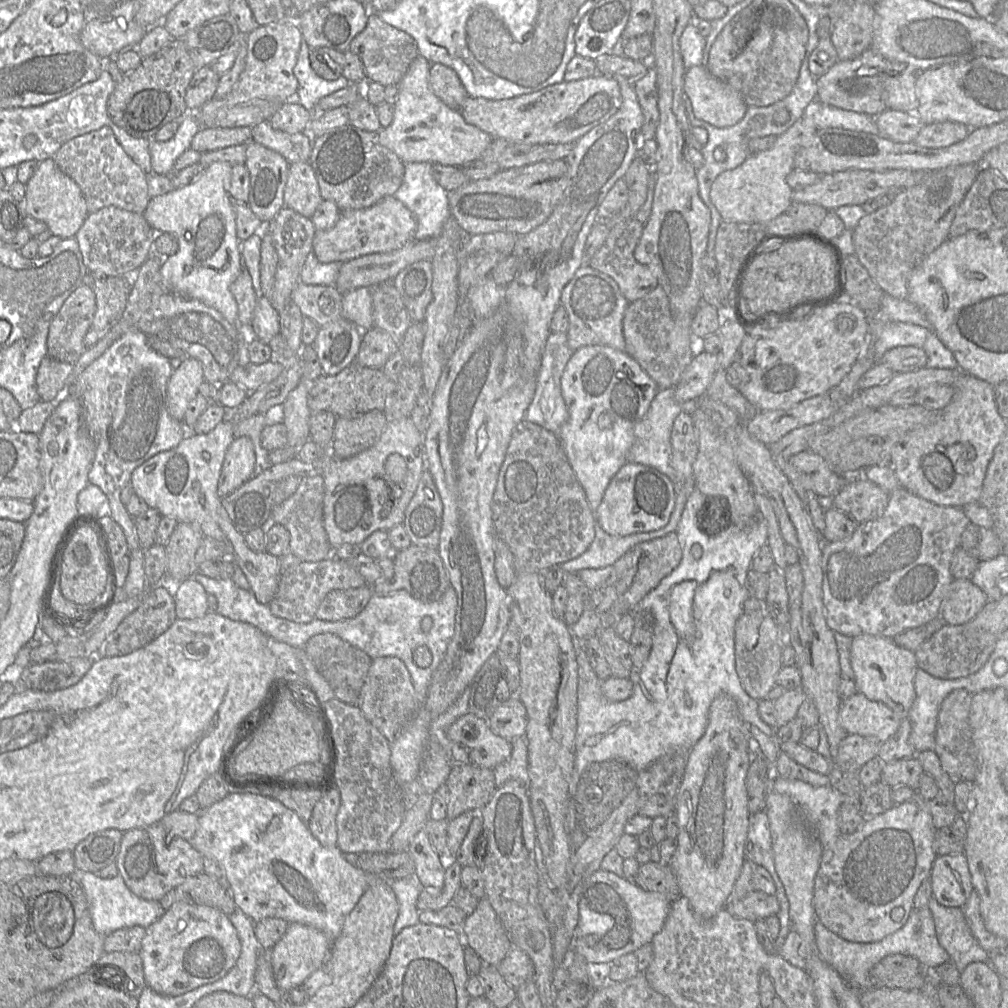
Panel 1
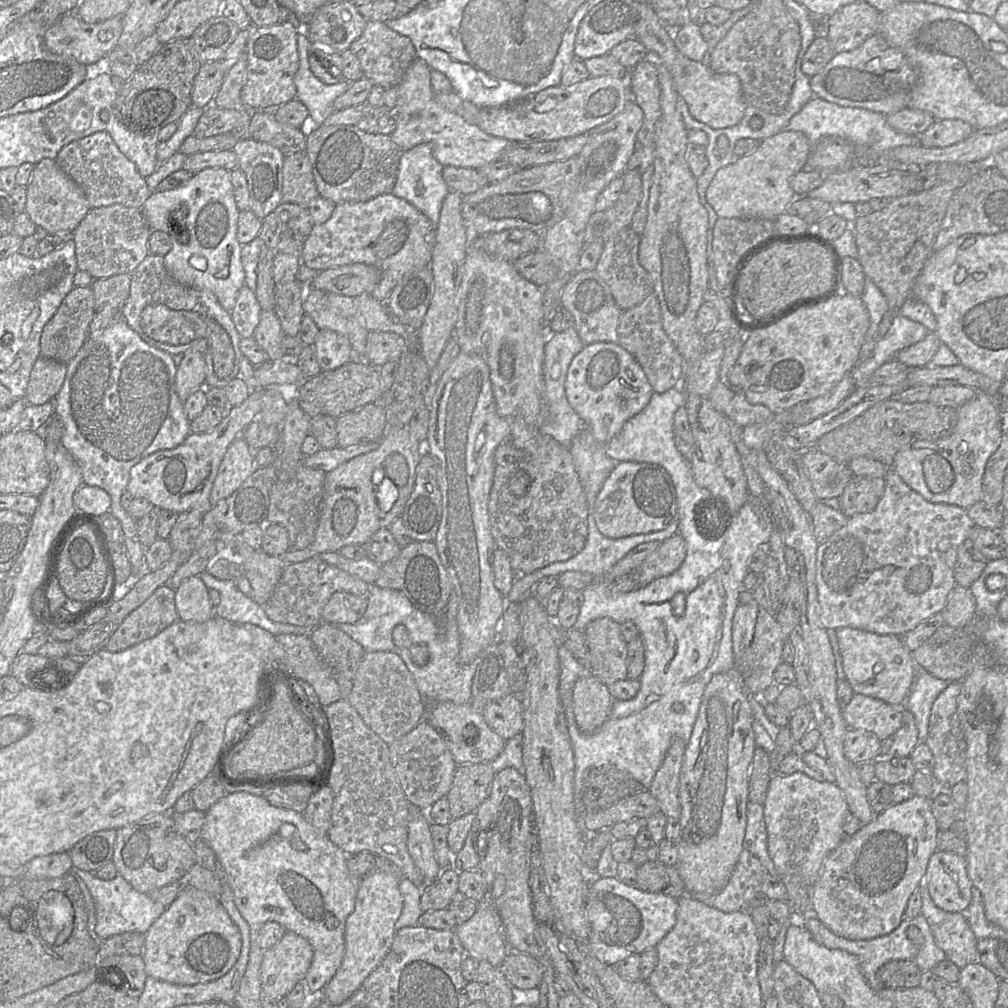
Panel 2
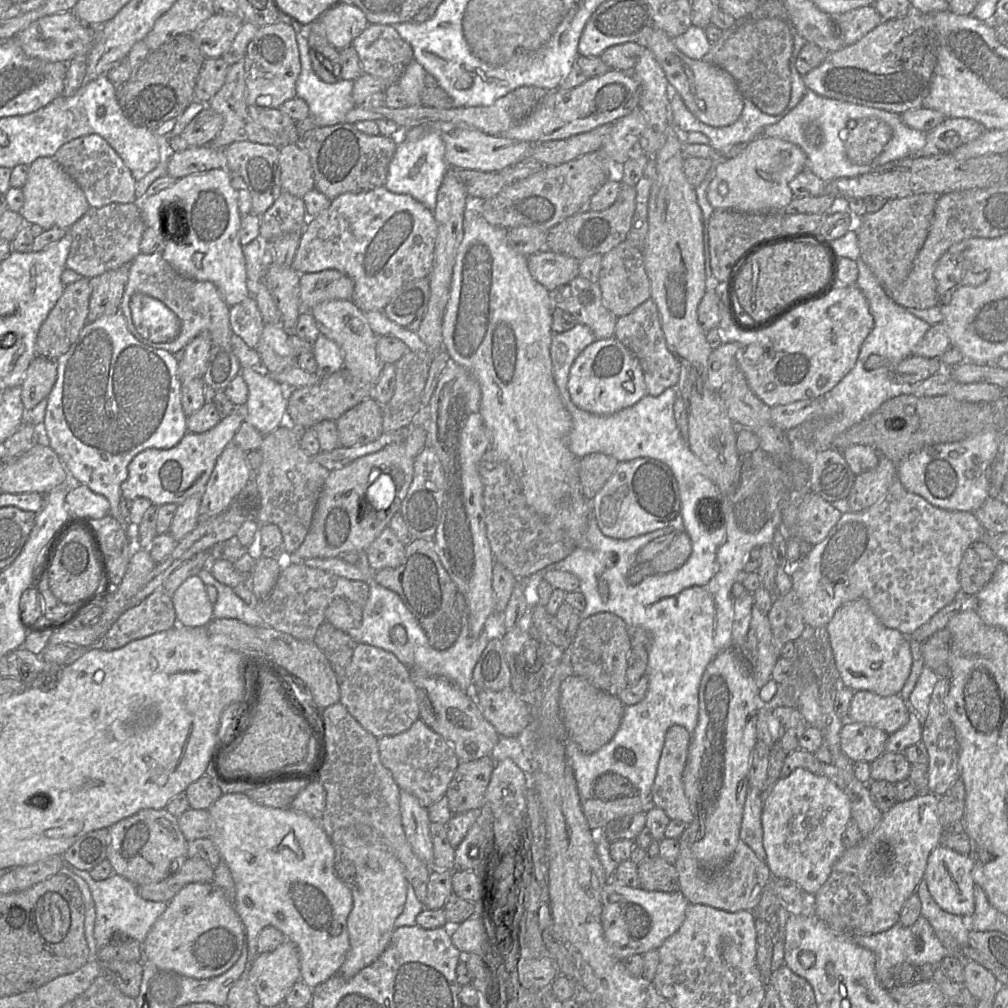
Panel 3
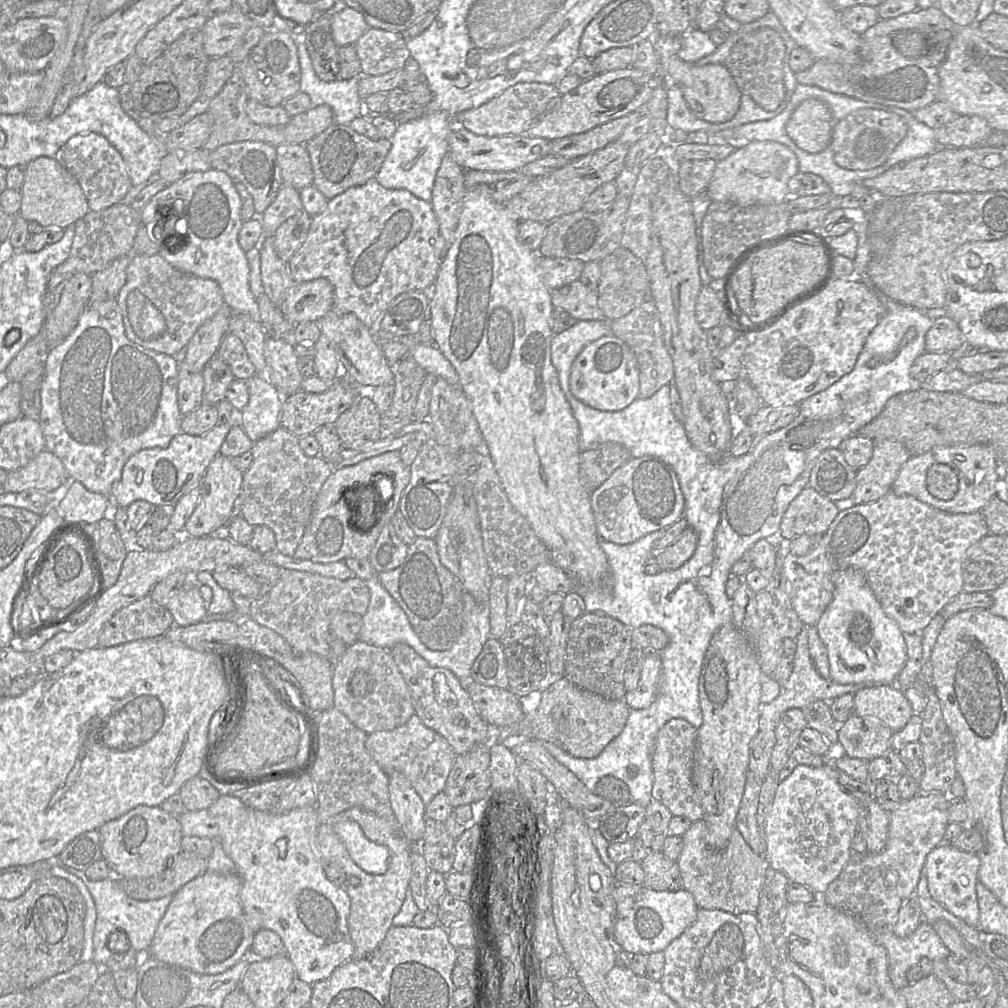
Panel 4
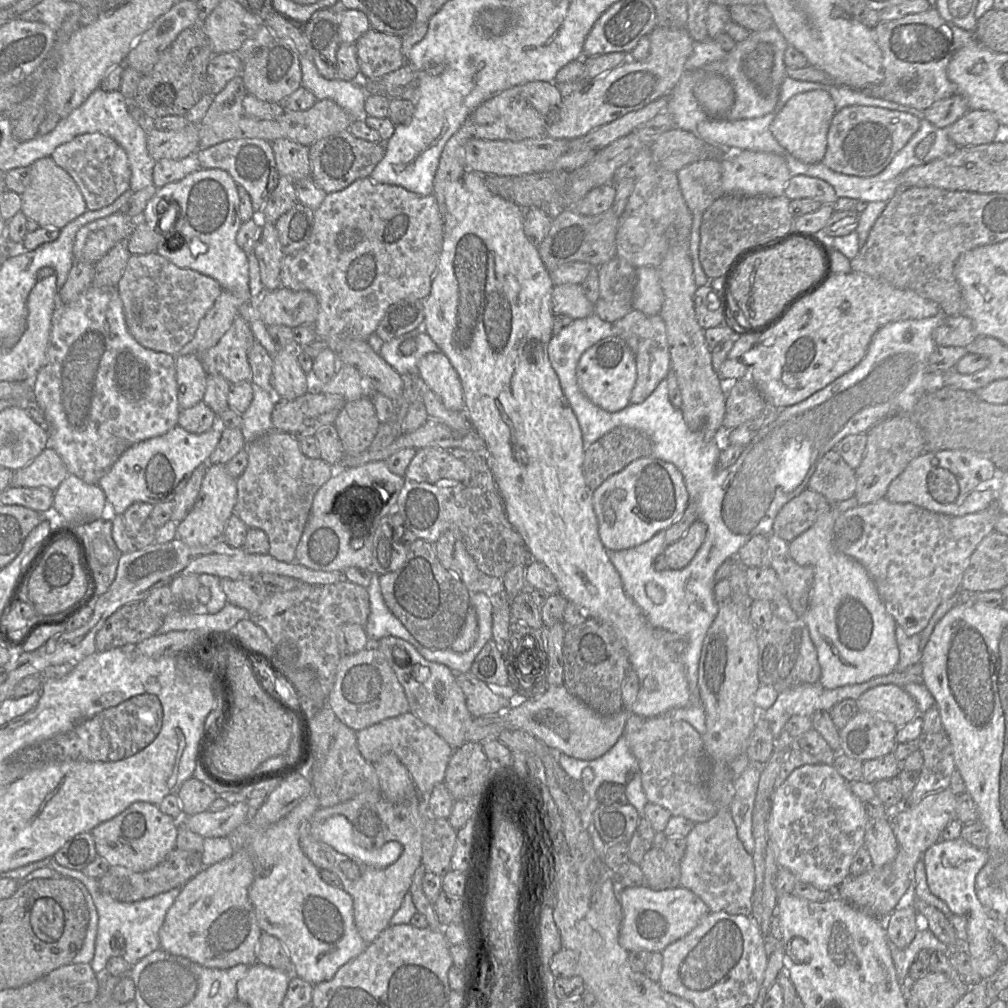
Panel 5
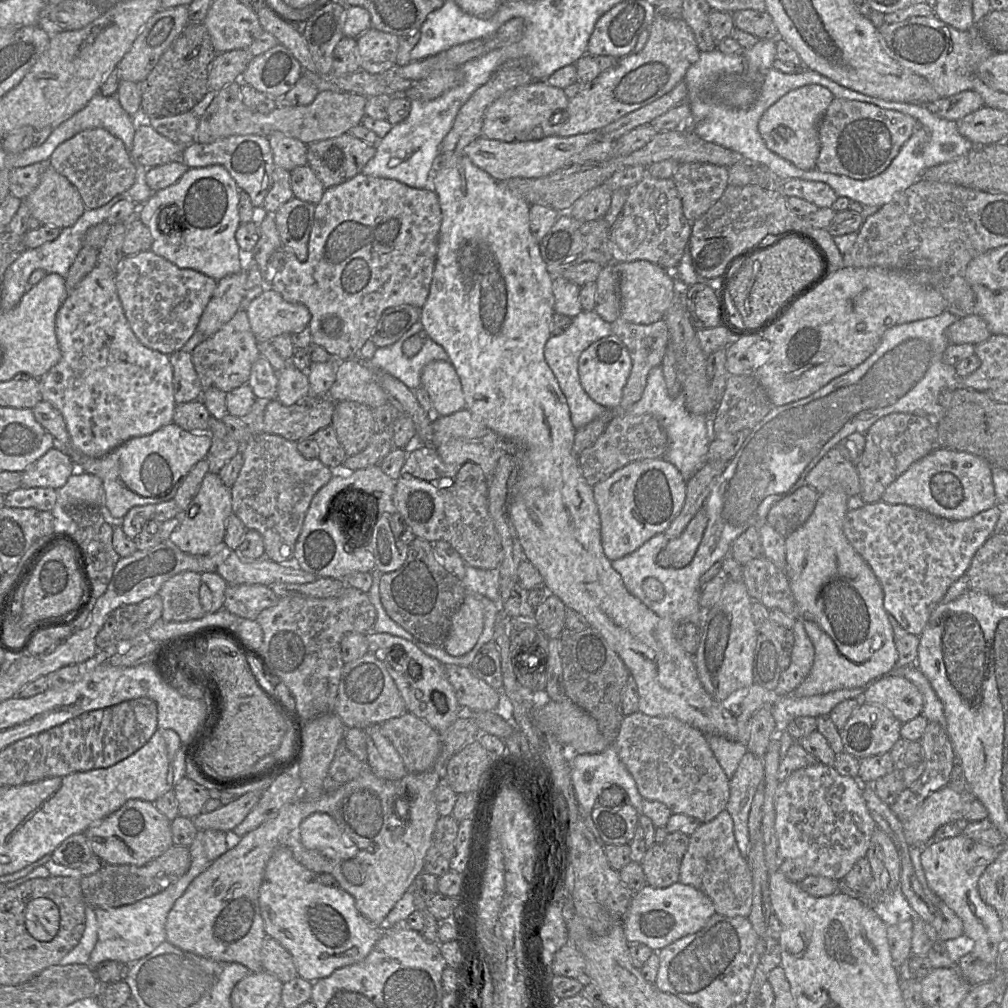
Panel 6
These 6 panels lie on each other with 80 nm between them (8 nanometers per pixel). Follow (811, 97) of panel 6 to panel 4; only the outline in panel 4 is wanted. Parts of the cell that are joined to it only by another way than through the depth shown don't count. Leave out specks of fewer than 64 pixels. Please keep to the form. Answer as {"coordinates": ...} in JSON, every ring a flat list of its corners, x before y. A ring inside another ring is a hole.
{"coordinates":[[818,99,804,100,792,113,786,132,792,141,805,152,823,151,830,143,833,118,828,105]]}

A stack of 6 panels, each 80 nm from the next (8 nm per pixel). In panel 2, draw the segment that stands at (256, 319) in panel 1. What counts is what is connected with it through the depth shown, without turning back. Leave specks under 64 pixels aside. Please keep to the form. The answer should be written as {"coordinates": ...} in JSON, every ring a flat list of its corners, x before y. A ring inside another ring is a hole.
{"coordinates":[[262,310,253,337,258,345,265,351,267,360,282,358,281,341,284,335,275,311]]}

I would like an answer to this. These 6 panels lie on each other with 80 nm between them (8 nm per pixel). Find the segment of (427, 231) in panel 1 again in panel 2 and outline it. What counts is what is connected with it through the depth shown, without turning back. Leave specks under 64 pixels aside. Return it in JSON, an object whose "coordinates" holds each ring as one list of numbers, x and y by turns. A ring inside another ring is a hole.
{"coordinates":[[422,143,402,152,397,180,391,194,402,198,423,213,436,227,444,198,448,194,448,187,442,177,443,166,434,158,432,146]]}

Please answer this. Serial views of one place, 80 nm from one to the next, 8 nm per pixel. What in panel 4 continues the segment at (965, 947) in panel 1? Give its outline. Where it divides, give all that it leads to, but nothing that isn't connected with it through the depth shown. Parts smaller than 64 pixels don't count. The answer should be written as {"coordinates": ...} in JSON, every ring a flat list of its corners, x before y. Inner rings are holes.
{"coordinates":[[922,871,912,897,915,897,919,903,922,920,931,925,937,920,945,920,958,931,965,923,932,898,928,890,928,882,924,871]]}

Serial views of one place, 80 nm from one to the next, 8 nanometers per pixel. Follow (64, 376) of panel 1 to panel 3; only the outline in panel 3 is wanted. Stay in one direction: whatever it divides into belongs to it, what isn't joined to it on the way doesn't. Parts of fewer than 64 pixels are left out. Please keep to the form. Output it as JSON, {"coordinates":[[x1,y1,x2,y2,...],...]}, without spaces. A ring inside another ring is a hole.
{"coordinates":[[36,356,29,364,21,384,21,401,25,410,46,399,57,378,56,360]]}

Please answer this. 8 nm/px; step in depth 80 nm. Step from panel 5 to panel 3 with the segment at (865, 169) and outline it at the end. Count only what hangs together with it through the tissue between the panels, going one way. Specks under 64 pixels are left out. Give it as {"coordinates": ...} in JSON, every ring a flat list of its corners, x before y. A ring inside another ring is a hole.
{"coordinates":[[874,117,850,120,847,129,846,154,848,159,857,165,871,163,892,137,891,127]]}

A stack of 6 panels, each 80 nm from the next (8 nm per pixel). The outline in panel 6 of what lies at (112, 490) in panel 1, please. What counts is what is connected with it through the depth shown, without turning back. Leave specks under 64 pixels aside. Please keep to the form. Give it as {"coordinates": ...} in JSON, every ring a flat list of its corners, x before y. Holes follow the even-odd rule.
{"coordinates":[[96,266,78,285,69,292,56,316,56,337,61,351,61,358,56,365,38,378,42,400,51,403,62,414,71,439,72,446,90,457,101,457,133,437,153,433,162,426,173,422,176,406,173,387,173,368,169,355,144,346,132,331,125,316,115,284,115,273,104,266]]}

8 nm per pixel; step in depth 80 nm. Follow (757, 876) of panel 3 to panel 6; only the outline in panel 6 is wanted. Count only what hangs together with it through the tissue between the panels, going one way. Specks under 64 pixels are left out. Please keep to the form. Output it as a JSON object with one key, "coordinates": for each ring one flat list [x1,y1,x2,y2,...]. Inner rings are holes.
{"coordinates":[[727,810,702,823,690,835,686,853,681,859,679,882,704,893,717,914,728,917,748,917,753,898,752,871,738,849,733,833,733,821]]}

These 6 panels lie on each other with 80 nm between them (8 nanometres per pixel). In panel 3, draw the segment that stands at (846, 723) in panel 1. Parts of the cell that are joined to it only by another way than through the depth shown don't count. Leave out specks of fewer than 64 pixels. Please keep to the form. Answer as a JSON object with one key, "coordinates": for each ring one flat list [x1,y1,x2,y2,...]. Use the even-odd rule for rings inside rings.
{"coordinates":[[855,691,848,720,877,727,888,735,908,721,909,706,900,695,881,696,871,691]]}

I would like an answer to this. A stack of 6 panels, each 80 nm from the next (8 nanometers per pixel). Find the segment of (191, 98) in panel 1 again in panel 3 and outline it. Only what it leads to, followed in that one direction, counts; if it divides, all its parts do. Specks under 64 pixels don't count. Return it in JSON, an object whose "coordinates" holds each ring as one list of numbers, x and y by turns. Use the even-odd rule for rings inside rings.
{"coordinates":[[206,58,194,88,194,101,210,102,225,82,230,65,222,58]]}

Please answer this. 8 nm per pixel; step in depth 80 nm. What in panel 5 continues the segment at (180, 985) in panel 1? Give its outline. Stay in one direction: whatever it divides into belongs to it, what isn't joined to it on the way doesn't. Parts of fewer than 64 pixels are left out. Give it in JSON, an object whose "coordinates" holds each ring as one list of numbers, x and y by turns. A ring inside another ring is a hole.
{"coordinates":[[236,848,231,857,204,867,181,887,168,909,159,930,160,948,207,968,228,969,238,964,255,964,262,931,248,896,253,879,254,865,243,848]]}

